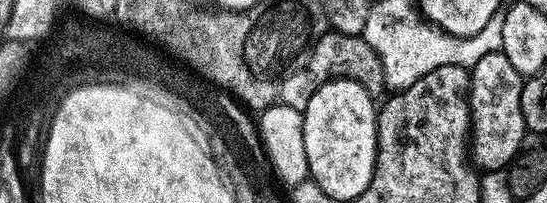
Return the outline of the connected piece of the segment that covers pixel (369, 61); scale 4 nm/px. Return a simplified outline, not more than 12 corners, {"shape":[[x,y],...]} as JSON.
{"shape":[[327,30],[310,64],[280,84],[281,103],[305,112],[329,80],[354,80],[375,98],[384,66],[363,35]]}

